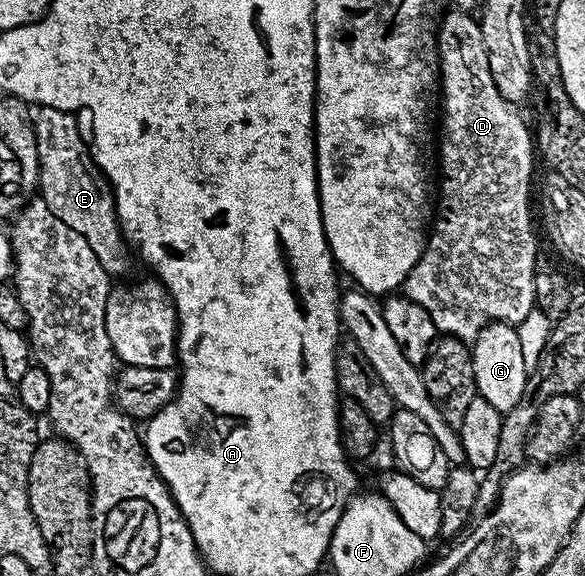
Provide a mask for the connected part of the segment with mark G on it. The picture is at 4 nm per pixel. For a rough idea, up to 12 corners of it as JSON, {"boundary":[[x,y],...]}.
{"boundary":[[491,320],[473,342],[477,397],[505,416],[528,390],[517,329]]}

